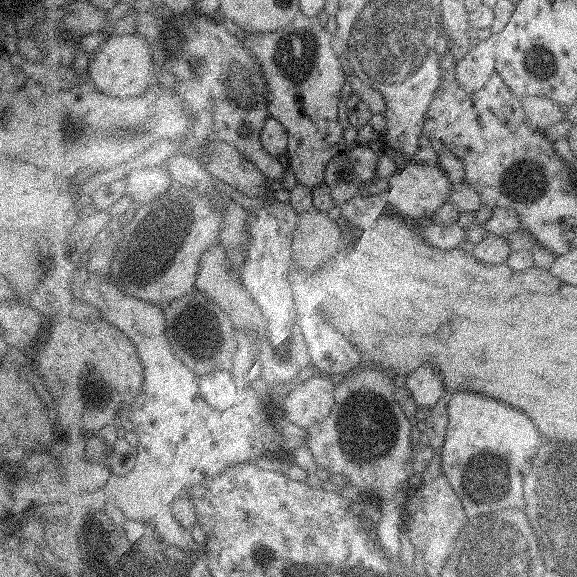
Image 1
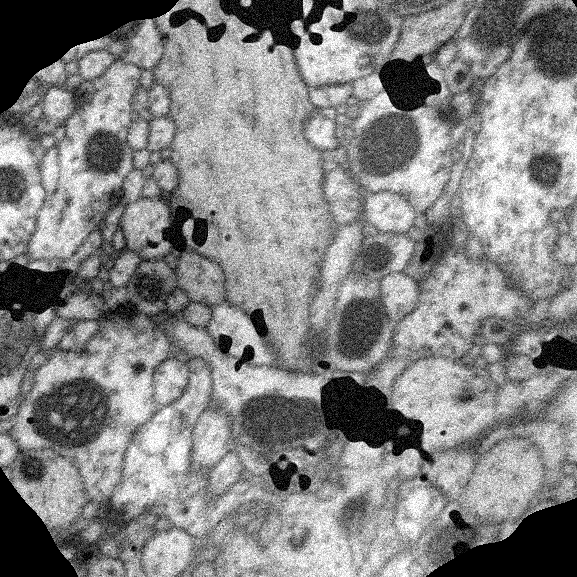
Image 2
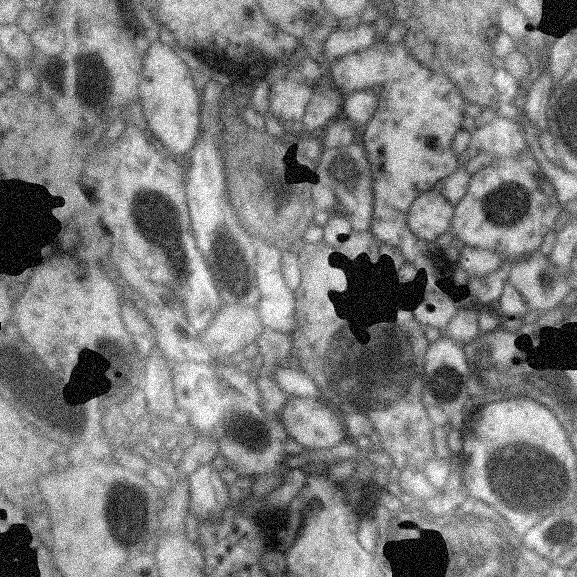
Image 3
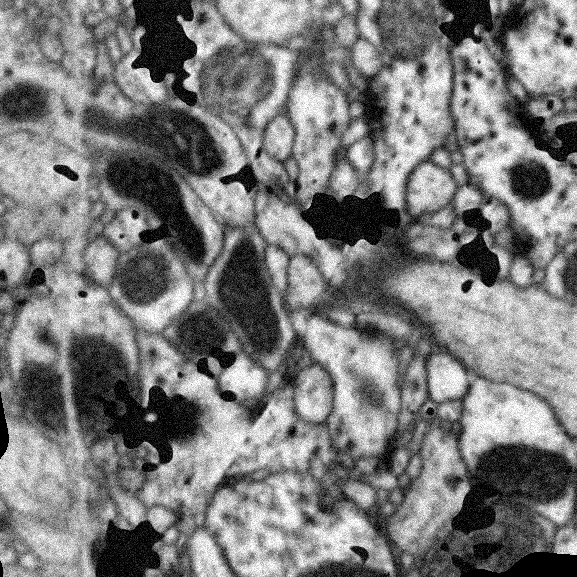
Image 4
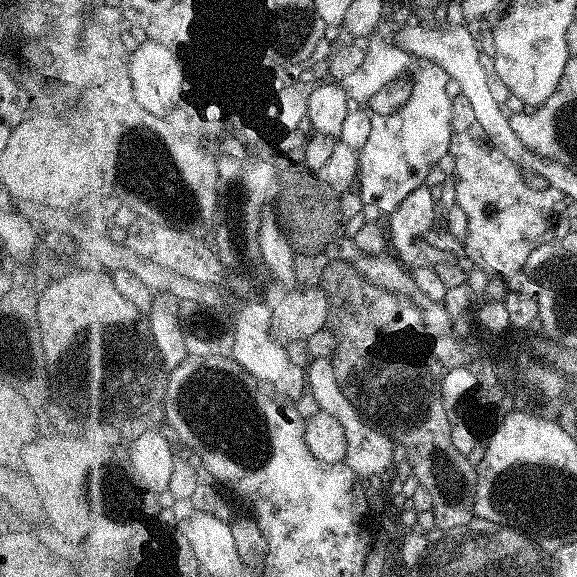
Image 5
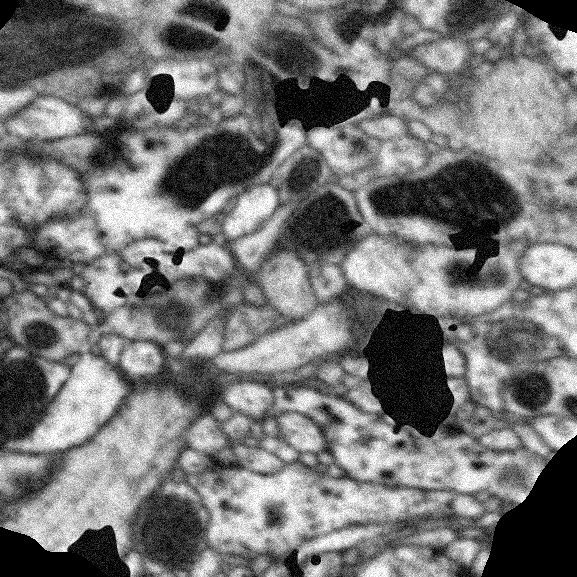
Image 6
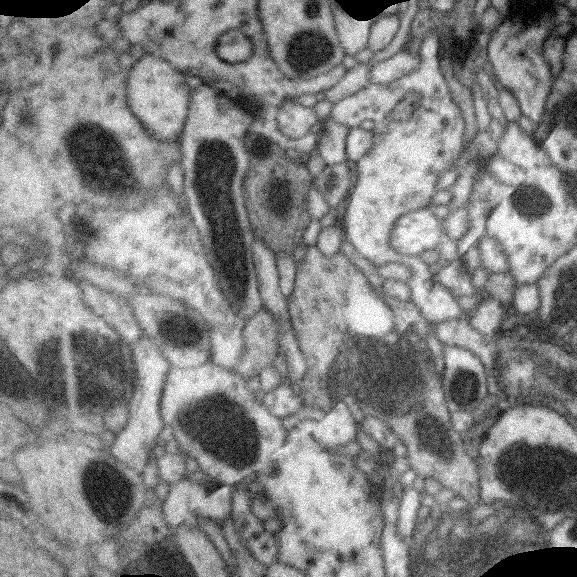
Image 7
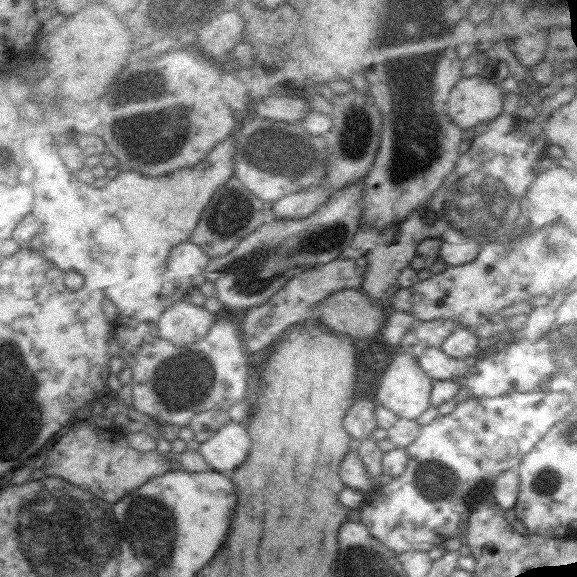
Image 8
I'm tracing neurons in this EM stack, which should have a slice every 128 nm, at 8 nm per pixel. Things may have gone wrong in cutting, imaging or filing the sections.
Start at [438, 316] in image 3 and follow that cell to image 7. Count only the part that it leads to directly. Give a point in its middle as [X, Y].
[439, 304]

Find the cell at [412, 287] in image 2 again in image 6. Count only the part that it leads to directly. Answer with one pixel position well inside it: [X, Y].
[251, 212]

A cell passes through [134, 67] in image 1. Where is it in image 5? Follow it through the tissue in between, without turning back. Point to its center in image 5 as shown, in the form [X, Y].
[157, 76]

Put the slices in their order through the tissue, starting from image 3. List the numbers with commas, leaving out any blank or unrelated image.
3, 7, 5, 6, 4, 8, 1, 2

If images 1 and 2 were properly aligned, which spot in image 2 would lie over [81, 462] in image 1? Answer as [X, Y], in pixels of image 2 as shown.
[539, 379]

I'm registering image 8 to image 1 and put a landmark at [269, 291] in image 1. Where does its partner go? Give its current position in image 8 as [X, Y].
[309, 279]

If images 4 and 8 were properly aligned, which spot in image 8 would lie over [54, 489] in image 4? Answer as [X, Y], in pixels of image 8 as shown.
[49, 98]

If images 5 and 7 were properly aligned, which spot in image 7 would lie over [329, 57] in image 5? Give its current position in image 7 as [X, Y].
[343, 82]

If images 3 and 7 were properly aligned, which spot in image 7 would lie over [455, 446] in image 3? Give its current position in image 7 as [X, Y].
[478, 448]

